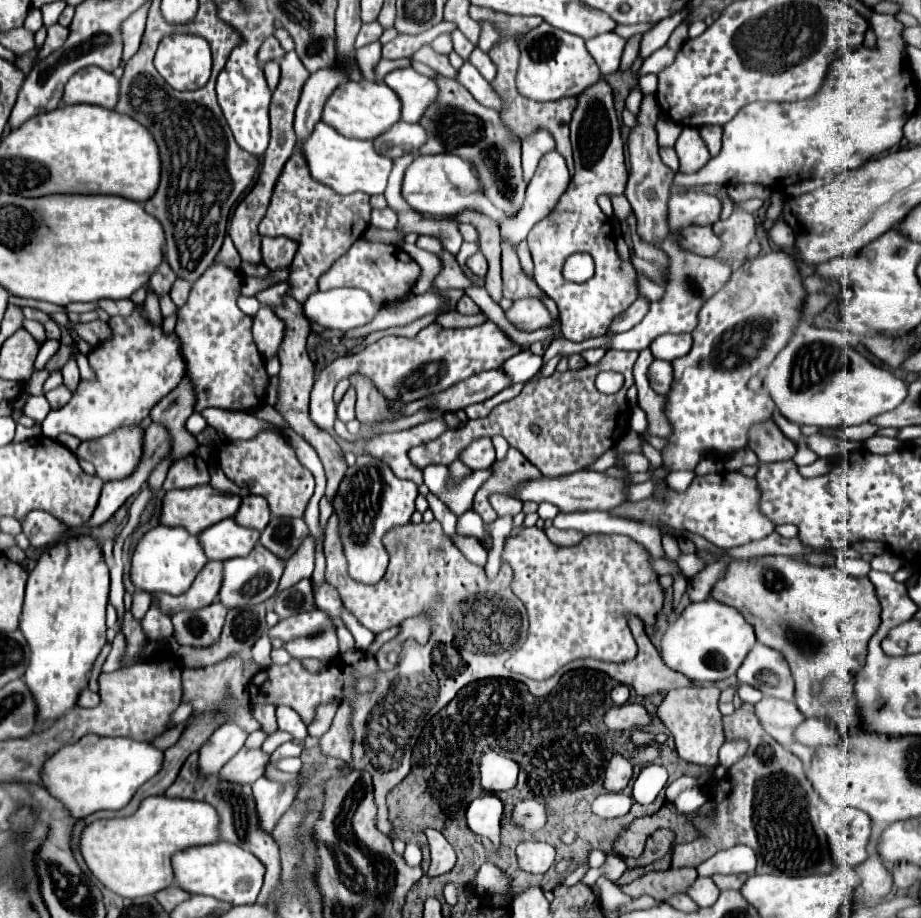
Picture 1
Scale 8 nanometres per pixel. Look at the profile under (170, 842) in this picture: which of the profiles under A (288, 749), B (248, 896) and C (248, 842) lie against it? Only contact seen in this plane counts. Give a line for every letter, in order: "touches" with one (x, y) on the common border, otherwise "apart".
A: apart
B: touches (185, 850)
C: touches (201, 801)

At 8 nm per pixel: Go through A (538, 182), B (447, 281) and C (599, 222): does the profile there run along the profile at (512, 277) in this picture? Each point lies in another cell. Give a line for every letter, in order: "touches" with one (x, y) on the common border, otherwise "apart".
A: touches (508, 244)
B: apart
C: touches (537, 286)

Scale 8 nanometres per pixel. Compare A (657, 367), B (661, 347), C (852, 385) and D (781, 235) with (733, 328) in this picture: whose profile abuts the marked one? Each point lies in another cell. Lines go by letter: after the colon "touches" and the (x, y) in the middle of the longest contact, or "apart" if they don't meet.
A: touches (672, 378)
B: touches (687, 352)
C: touches (784, 347)
D: touches (781, 250)

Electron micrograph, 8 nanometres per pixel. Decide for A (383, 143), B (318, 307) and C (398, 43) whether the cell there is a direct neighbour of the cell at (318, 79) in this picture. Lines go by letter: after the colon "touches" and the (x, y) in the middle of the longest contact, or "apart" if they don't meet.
A: apart
B: apart
C: apart

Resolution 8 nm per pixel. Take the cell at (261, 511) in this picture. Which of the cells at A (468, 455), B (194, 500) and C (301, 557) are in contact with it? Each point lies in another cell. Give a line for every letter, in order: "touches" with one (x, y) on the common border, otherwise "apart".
A: apart
B: touches (239, 507)
C: apart

